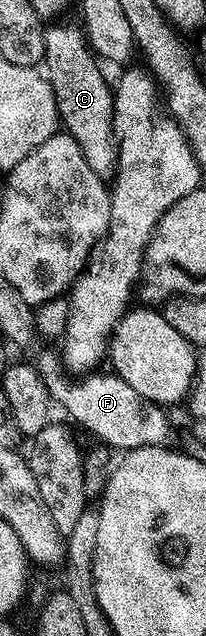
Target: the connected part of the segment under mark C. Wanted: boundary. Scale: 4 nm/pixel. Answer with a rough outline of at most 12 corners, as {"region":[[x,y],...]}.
{"region":[[75,28],[45,32],[59,123],[105,182],[119,167],[112,85]]}

